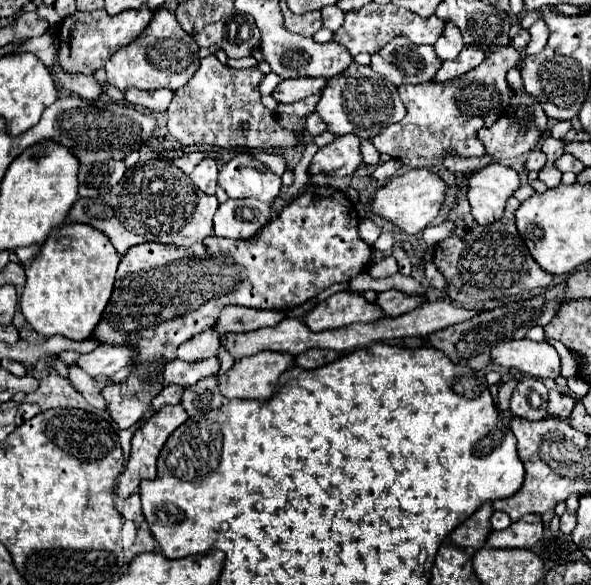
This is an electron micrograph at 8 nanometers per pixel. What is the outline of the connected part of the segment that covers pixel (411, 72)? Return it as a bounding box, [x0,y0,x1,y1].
[371,37,443,85]

